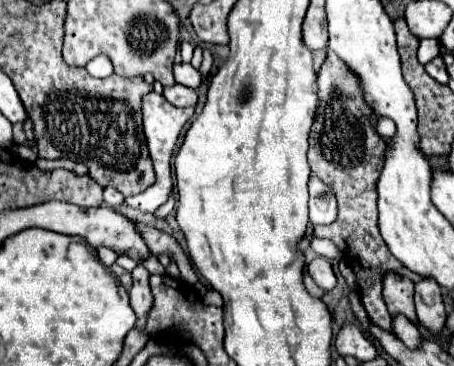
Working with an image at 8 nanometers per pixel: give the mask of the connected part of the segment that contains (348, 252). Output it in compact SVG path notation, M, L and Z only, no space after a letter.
M329 50L325 64L317 74L319 82L319 106L313 122L313 130L309 136L309 166L319 180L333 188L339 202L339 218L335 224L323 226L313 234L317 238L329 238L341 252L347 266L353 268L357 276L357 288L361 294L361 302L373 324L379 324L385 332L393 332L391 316L381 298L381 280L385 272L397 272L401 276L419 280L415 272L399 264L387 252L387 244L379 236L377 226L377 190L375 182L379 178L383 166L385 140L375 132L371 124L371 108L363 102L359 80L355 74Z

